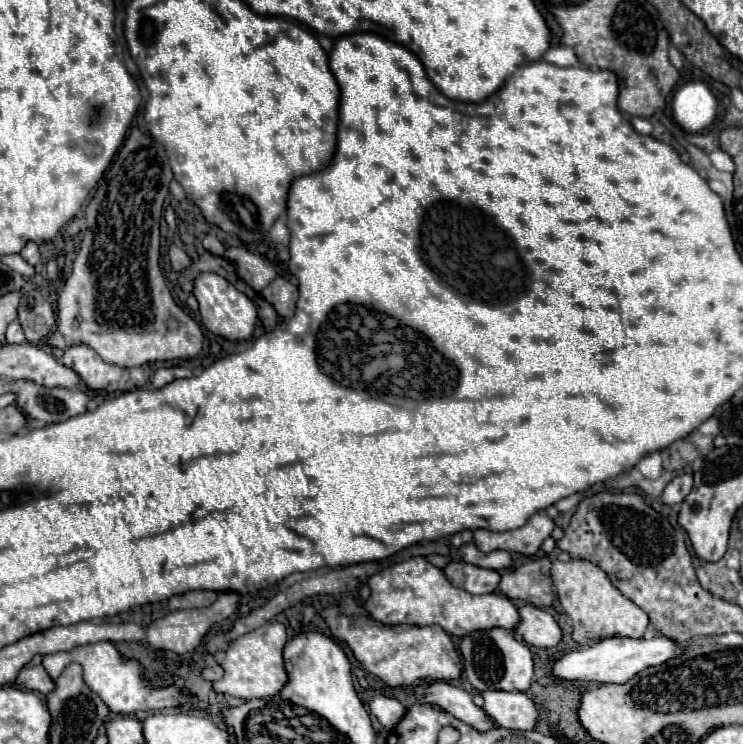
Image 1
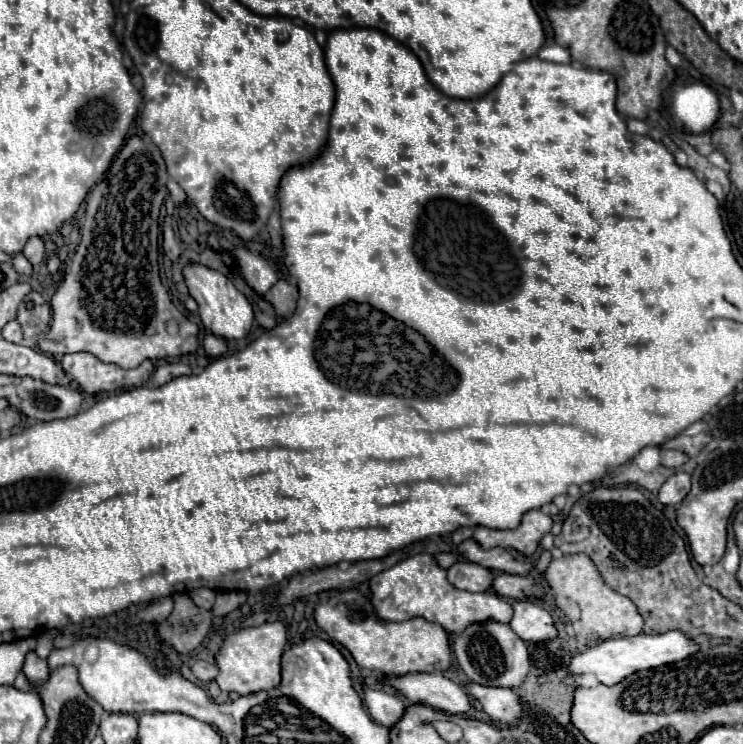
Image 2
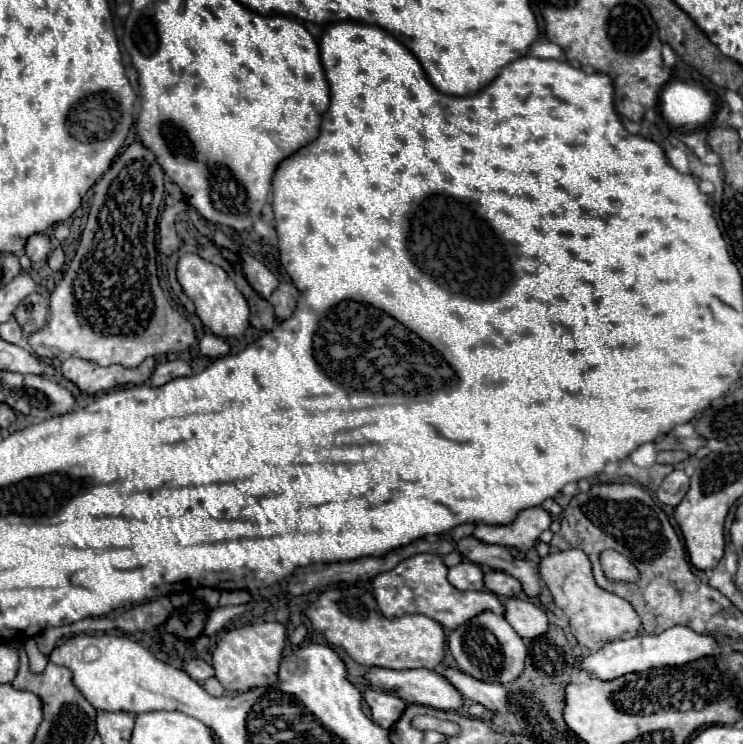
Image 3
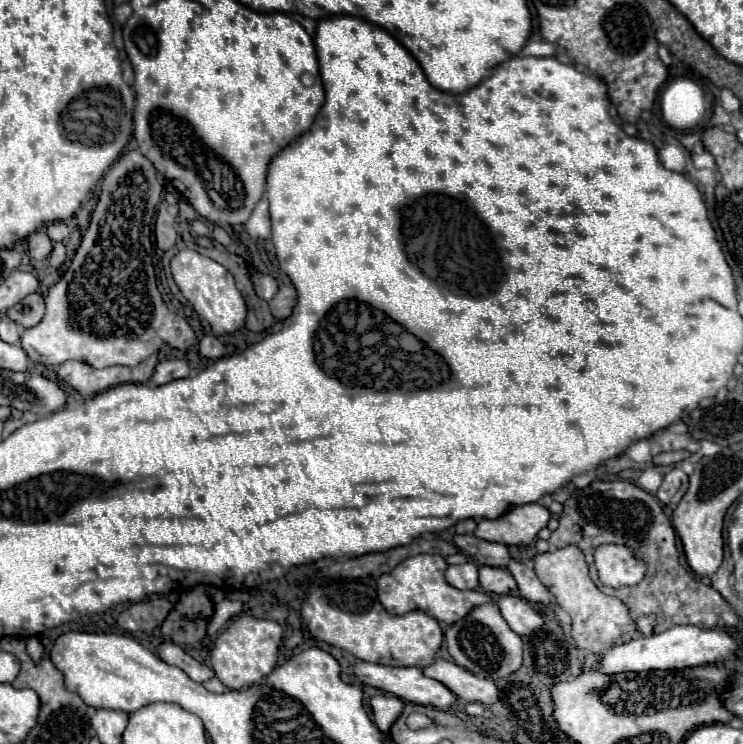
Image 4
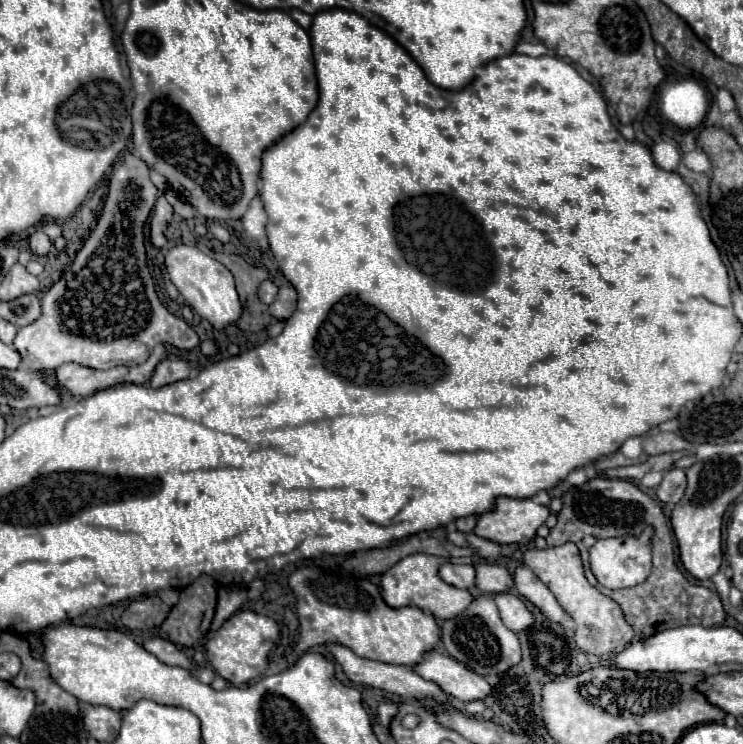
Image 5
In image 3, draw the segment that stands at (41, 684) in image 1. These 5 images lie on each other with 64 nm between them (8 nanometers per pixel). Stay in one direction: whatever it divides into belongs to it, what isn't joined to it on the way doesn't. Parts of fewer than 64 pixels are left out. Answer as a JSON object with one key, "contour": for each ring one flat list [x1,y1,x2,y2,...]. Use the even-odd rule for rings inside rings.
{"contour":[[28,638,28,640,24,642,24,648,26,648,28,660,30,660,30,670,32,670,32,672,42,672,42,670,46,668,46,664,48,664,48,658,38,650,34,638]]}

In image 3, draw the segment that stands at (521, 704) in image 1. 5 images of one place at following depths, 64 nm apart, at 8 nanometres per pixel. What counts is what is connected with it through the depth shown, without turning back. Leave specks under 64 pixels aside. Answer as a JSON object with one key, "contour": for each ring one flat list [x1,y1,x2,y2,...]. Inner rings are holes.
{"contour":[[442,668,440,674,468,700,478,702,486,706,488,710,500,710,504,712,508,706,508,692,502,684,490,684,476,678,470,678,470,674,464,674,456,668]]}

